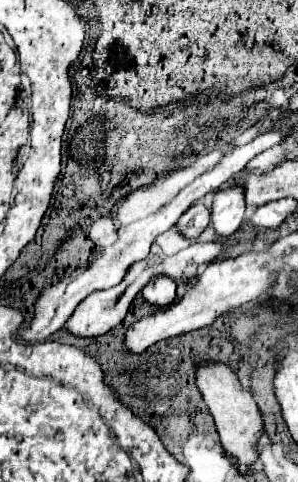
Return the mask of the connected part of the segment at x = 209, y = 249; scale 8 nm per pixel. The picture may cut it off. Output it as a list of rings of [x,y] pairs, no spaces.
[[[221,241],[191,243],[189,247],[181,249],[175,255],[165,255],[157,245],[153,245],[151,253],[143,261],[137,261],[137,263],[133,263],[127,269],[123,281],[117,287],[111,287],[111,289],[105,289],[105,291],[95,291],[93,295],[87,295],[87,299],[81,301],[77,305],[77,311],[73,311],[73,315],[69,317],[69,323],[65,323],[65,329],[71,331],[77,337],[97,337],[97,335],[103,335],[103,333],[107,333],[109,329],[113,329],[115,325],[119,325],[125,319],[125,315],[129,311],[129,305],[133,303],[133,299],[143,291],[143,287],[151,279],[155,279],[159,275],[165,275],[165,277],[169,277],[169,279],[173,279],[177,283],[193,281],[193,279],[197,279],[201,267],[207,267],[209,263],[217,261],[217,257],[221,257],[225,251],[227,251],[227,245],[221,243]]]

